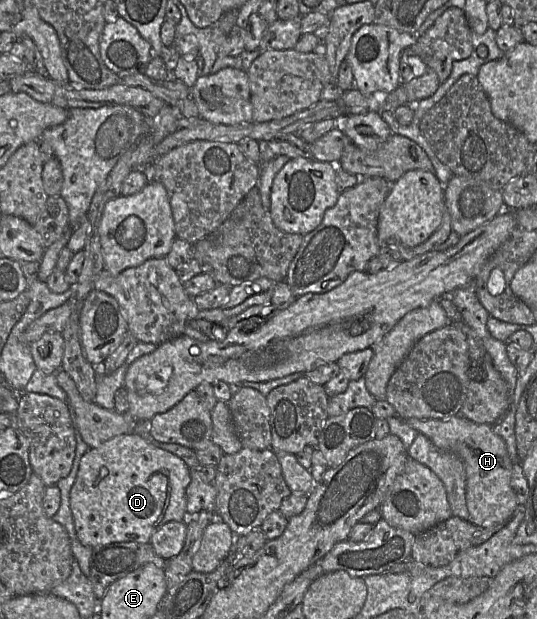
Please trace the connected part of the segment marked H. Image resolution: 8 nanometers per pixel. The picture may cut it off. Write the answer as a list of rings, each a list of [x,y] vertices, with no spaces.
[[[458,415],[447,419],[405,420],[418,433],[425,435],[438,449],[453,453],[460,458],[466,471],[466,505],[469,522],[477,526],[505,524],[521,503],[511,487],[513,461],[508,455],[504,440],[491,424],[477,424]]]

